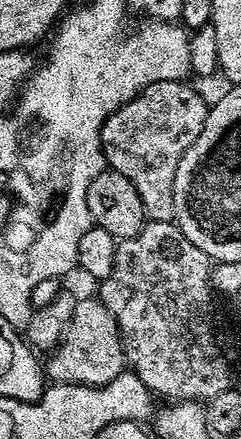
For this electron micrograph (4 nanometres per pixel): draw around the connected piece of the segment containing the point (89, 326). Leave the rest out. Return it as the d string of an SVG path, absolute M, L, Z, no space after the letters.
M96 298L81 299L76 305L72 322L68 325L60 347L55 349L47 360L47 379L58 384L103 386L109 384L114 378L118 378L118 374L126 368L126 353L120 327L107 306Z

